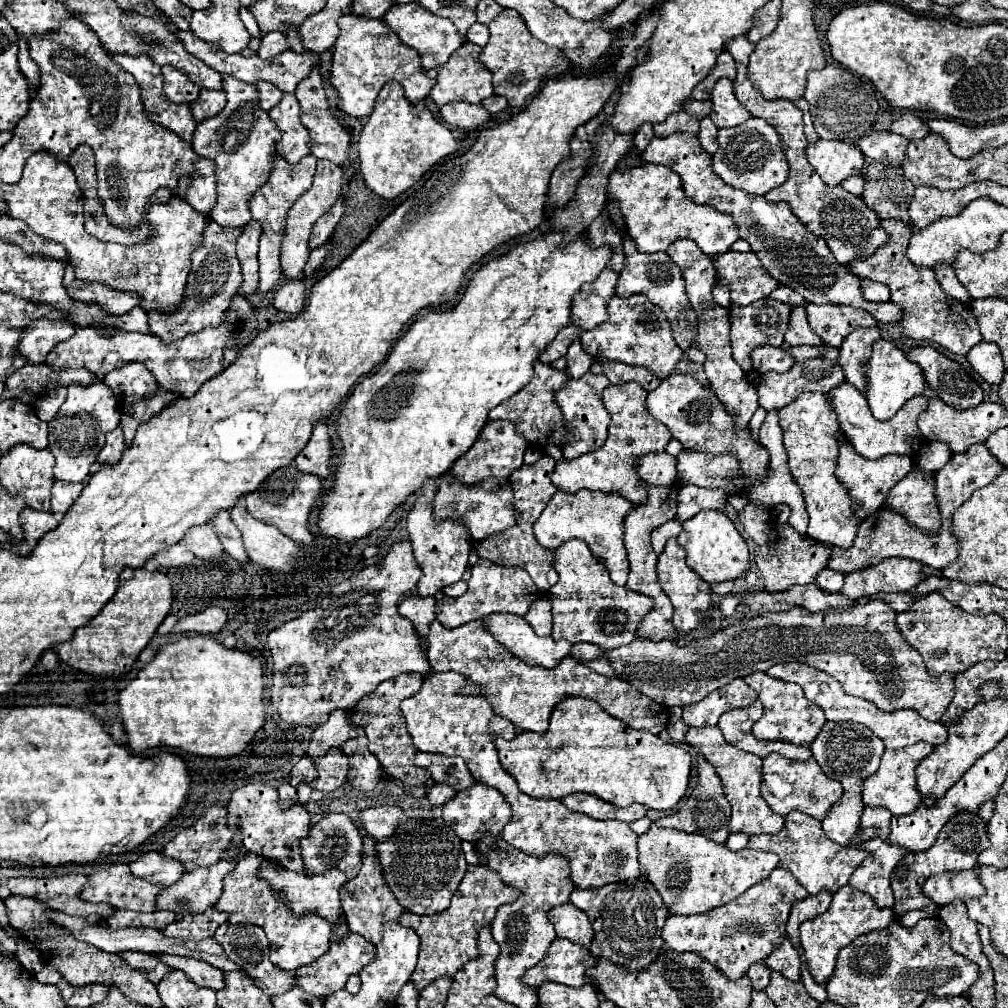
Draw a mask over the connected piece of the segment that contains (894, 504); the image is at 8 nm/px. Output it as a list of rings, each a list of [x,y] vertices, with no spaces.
[[[915,464],[911,472],[891,488],[885,506],[903,514],[911,524],[931,534],[935,534],[941,526],[933,496],[933,474],[919,470]]]

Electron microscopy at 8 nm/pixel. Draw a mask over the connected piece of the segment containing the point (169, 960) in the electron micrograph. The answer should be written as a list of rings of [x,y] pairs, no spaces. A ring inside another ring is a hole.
[[[159,954],[159,958],[165,964],[173,966],[175,970],[185,972],[187,978],[191,978],[193,982],[197,982],[201,986],[209,986],[211,990],[221,990],[221,986],[225,986],[225,972],[221,972],[215,966],[209,966],[209,964],[201,962],[201,960],[169,956],[169,954]]]

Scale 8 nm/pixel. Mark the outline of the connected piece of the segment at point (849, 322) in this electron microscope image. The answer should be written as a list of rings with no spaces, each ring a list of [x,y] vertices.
[[[809,304],[807,308],[807,320],[813,328],[813,332],[817,332],[825,344],[829,346],[841,346],[843,338],[853,332],[853,328],[857,326],[877,326],[877,320],[861,310],[861,308],[853,308],[853,306],[817,306],[817,304]]]

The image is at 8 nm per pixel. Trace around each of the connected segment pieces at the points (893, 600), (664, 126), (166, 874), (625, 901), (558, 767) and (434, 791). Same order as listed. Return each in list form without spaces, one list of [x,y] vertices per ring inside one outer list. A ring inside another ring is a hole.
[[[901,592],[901,594],[879,594],[879,598],[883,602],[889,602],[889,606],[893,606],[895,612],[909,612],[915,598],[911,592]]]
[[[687,100],[683,110],[671,114],[665,122],[655,124],[655,136],[669,136],[675,132],[687,132],[687,134],[697,134],[699,122],[709,116],[711,112],[711,100]]]
[[[147,852],[141,854],[135,862],[129,864],[131,872],[135,876],[141,878],[149,878],[155,884],[163,884],[163,886],[171,886],[173,882],[177,882],[183,874],[183,866],[181,862],[177,862],[175,858],[165,858],[163,852]]]
[[[637,878],[635,882],[611,882],[611,886],[597,890],[575,888],[571,892],[571,902],[587,912],[593,924],[595,938],[589,948],[593,956],[603,956],[621,966],[629,966],[629,970],[639,970],[651,964],[663,948],[661,928],[669,916],[669,910],[649,880]]]
[[[563,698],[551,714],[545,734],[521,732],[513,740],[495,740],[499,762],[517,780],[521,792],[535,798],[565,798],[573,792],[595,794],[615,806],[639,802],[655,810],[671,810],[685,796],[691,754],[647,730],[633,730],[605,714],[591,698]]]
[[[435,784],[433,788],[429,788],[429,792],[427,792],[427,798],[429,798],[429,802],[431,804],[437,804],[437,806],[441,806],[441,804],[445,804],[449,798],[453,798],[455,796],[455,790],[451,790],[451,786],[445,786],[445,784]]]

